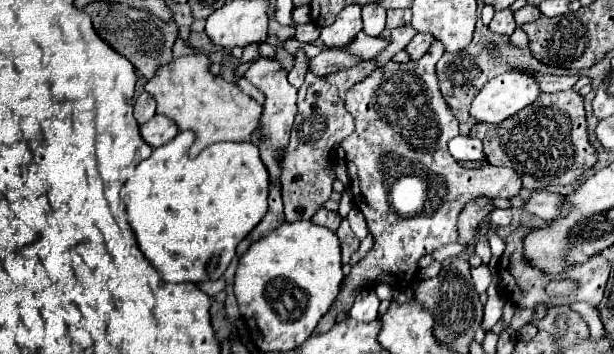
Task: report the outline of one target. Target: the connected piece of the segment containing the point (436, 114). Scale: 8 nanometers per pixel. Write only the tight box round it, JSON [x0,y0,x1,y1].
[315,39,521,333]

